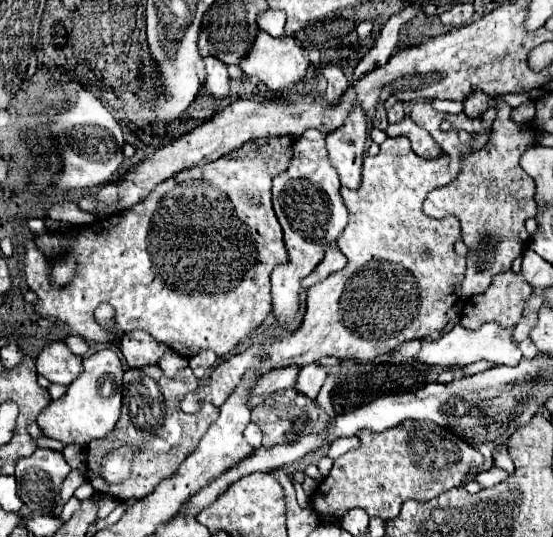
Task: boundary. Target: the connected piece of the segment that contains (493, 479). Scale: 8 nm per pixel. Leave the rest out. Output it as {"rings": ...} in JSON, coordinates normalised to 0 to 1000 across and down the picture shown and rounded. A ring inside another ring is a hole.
{"rings":[[[890,870],[886,877],[875,877],[875,881],[868,881],[868,885],[861,885],[861,899],[868,899],[872,907],[893,907],[893,903],[901,903],[901,899],[908,899],[908,896],[915,896],[919,892],[919,881],[915,877],[908,877],[908,873],[901,873],[901,870]]]}

